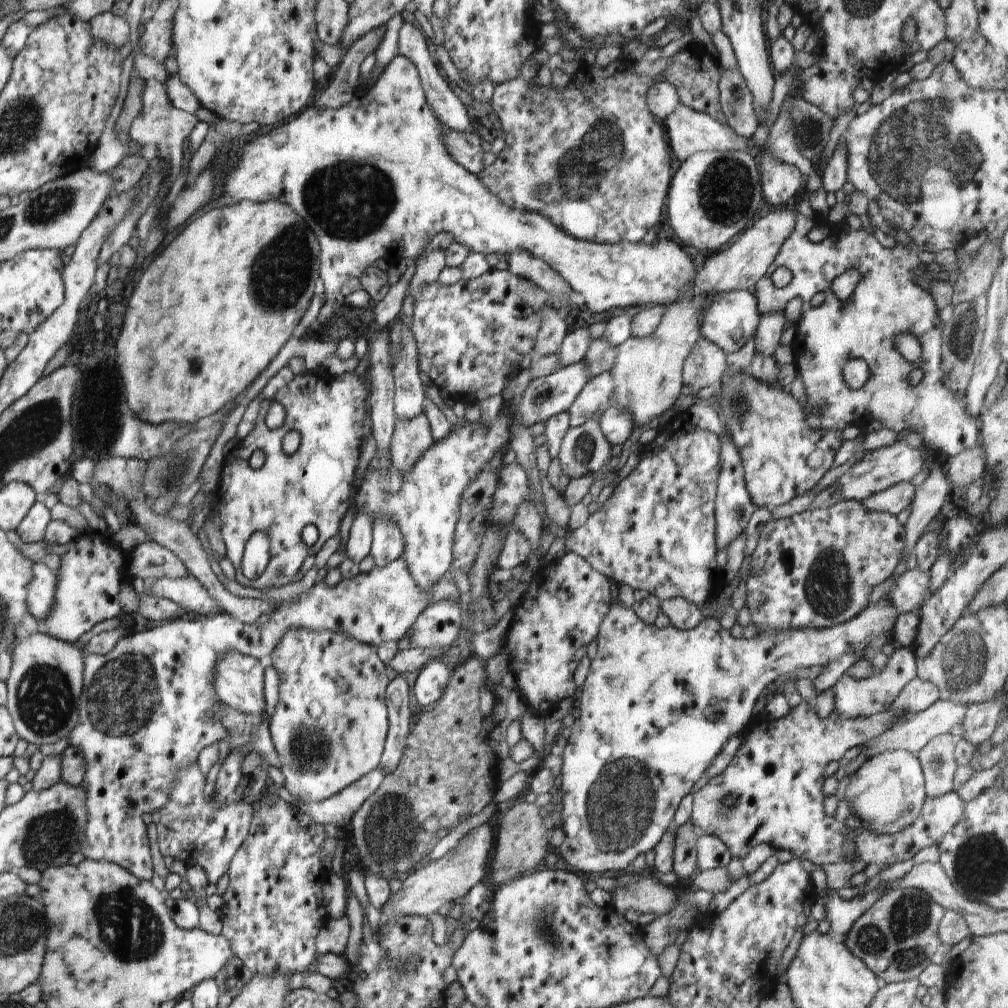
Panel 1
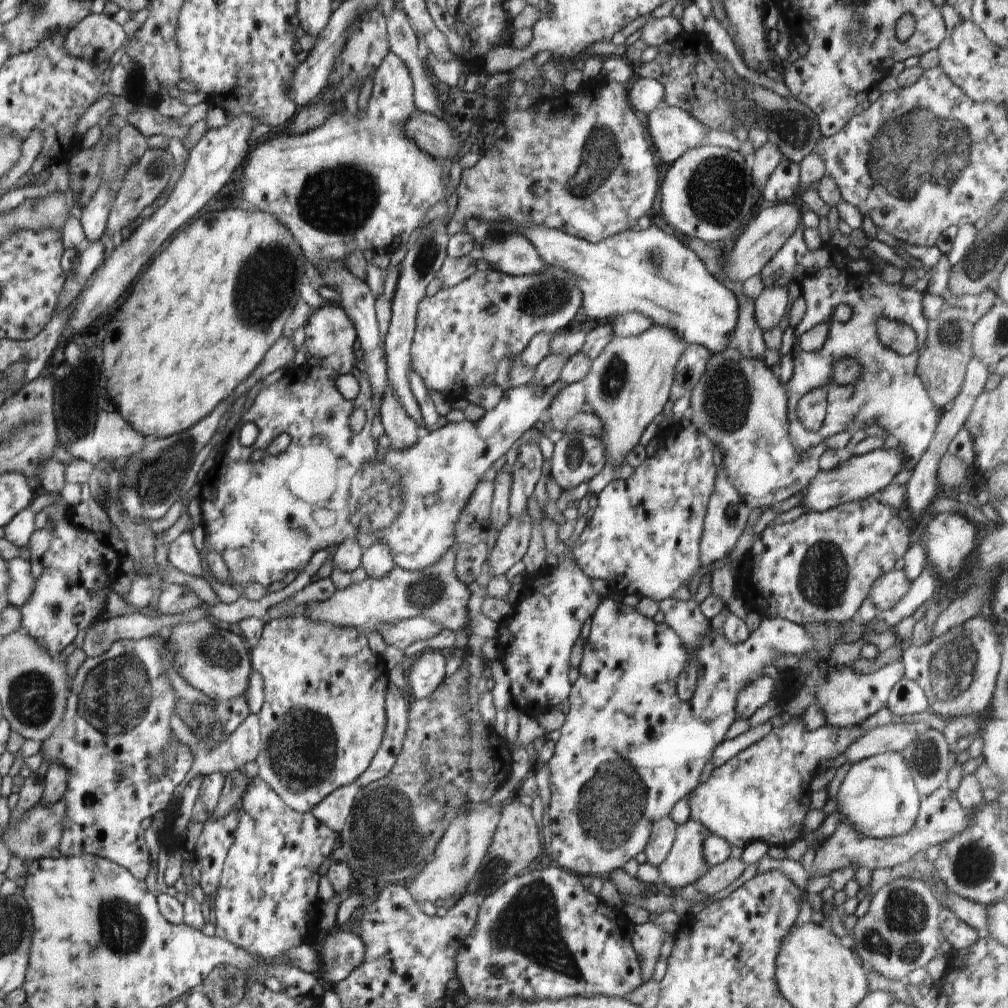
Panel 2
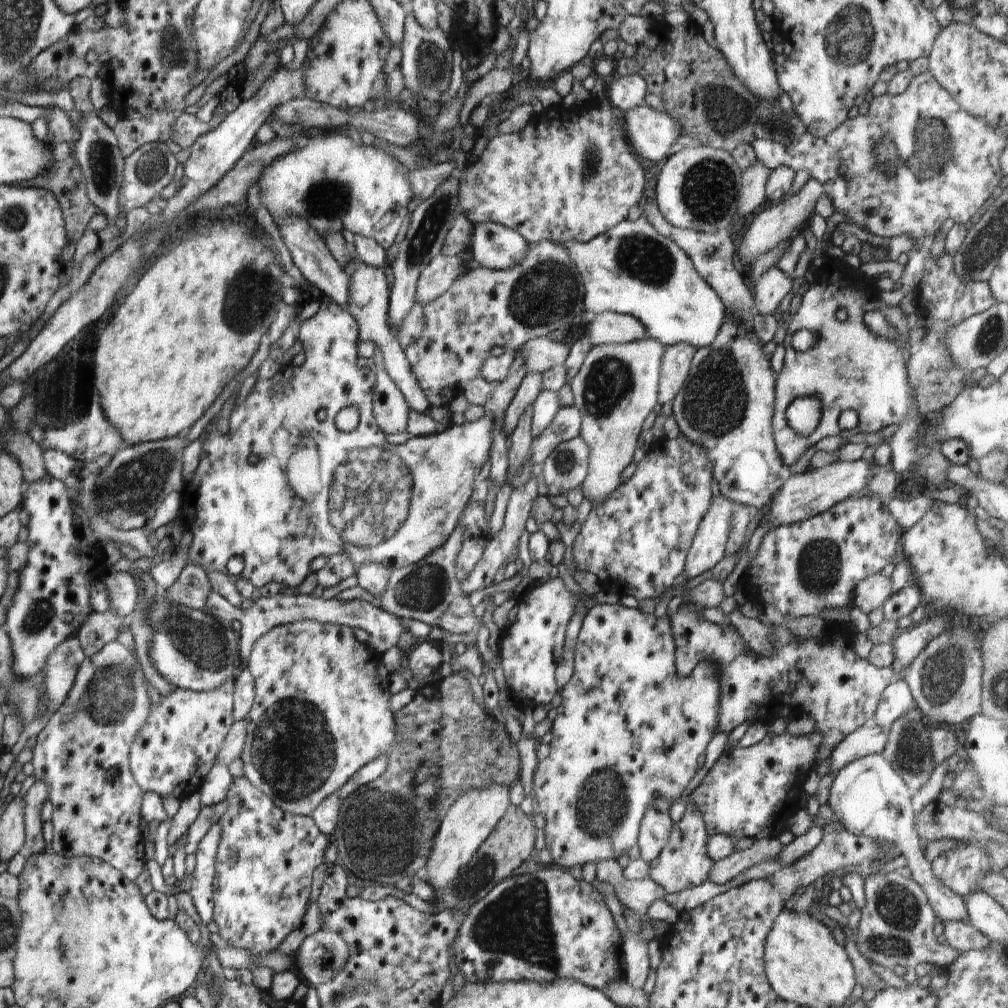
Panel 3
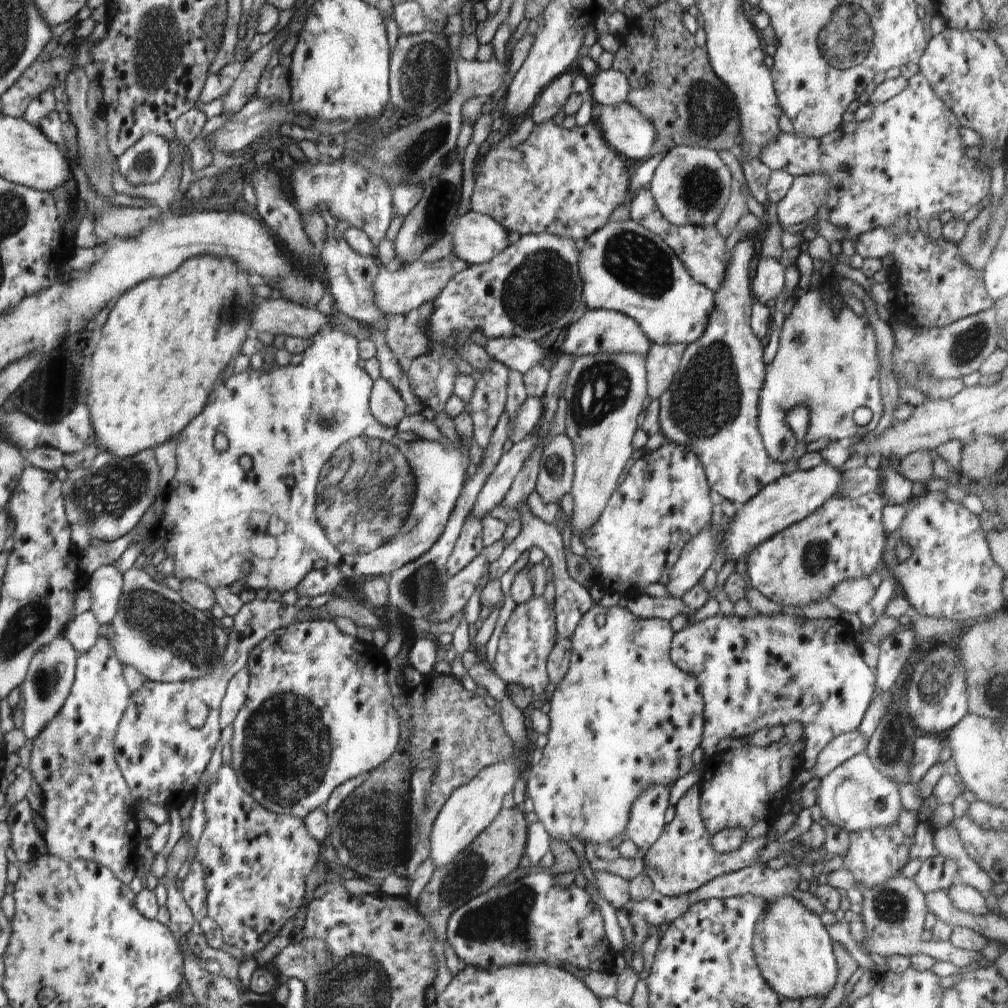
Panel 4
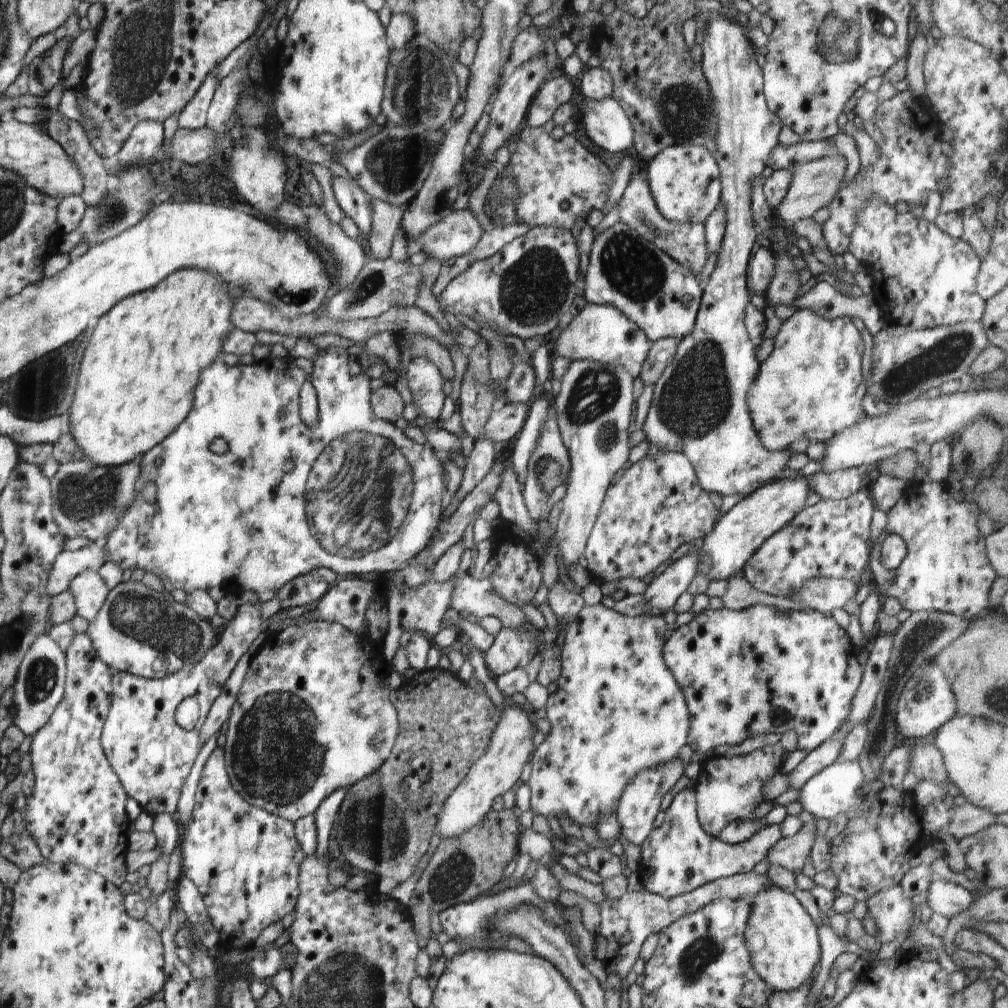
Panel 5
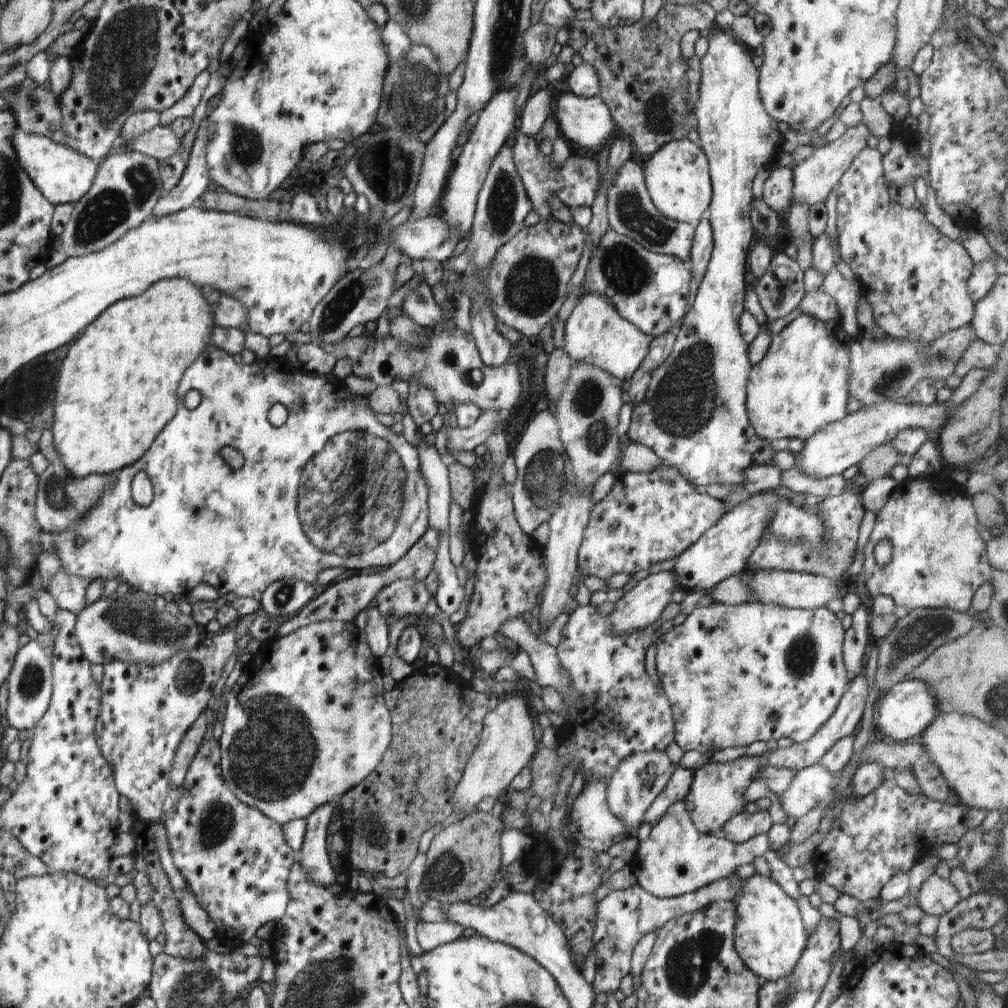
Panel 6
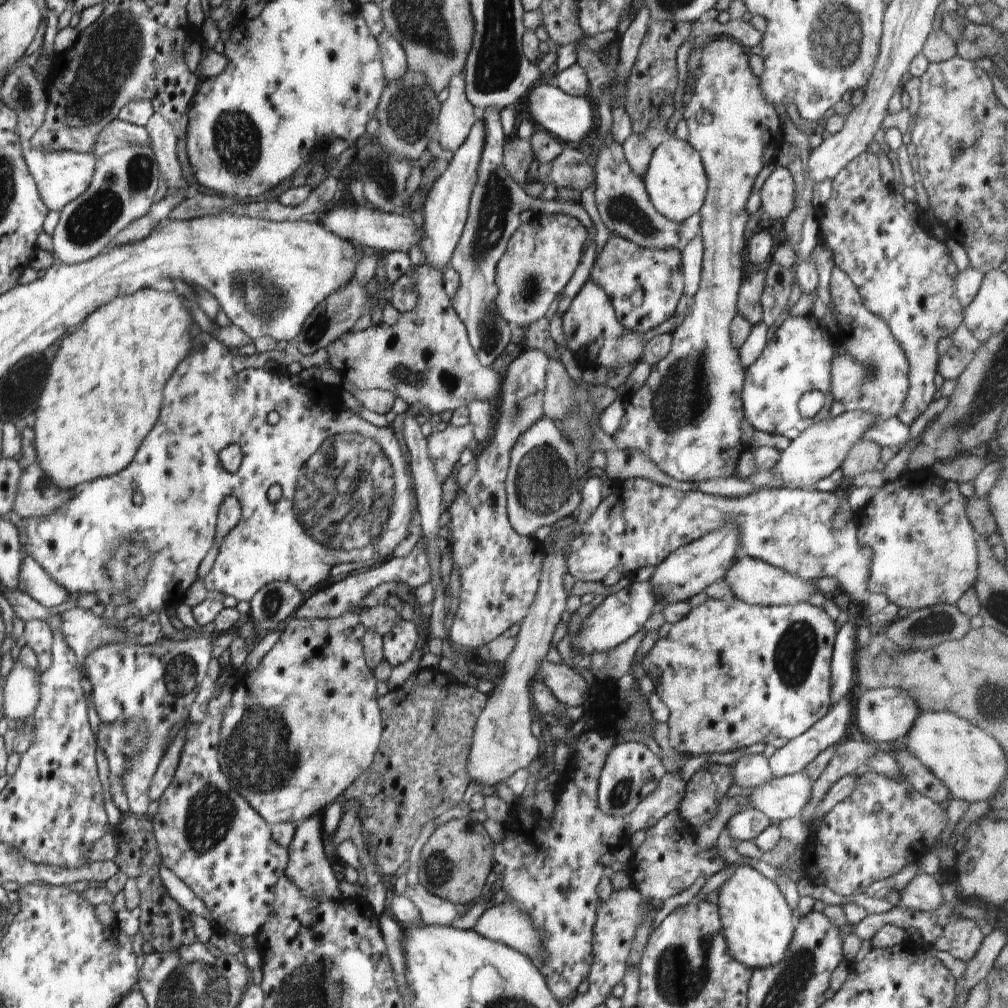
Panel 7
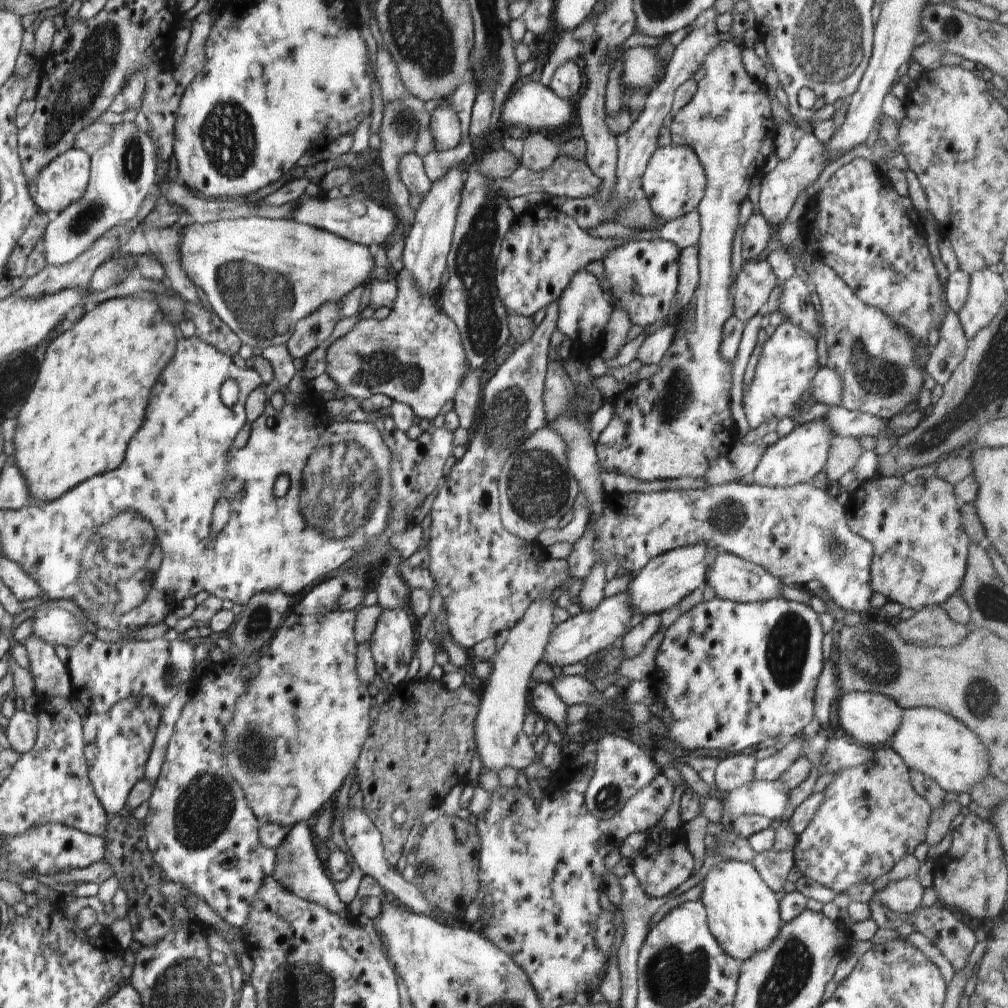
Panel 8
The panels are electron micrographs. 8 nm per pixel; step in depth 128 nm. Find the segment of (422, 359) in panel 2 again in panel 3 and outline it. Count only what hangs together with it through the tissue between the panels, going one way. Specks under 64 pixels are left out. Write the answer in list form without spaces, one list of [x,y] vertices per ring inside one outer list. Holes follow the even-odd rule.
[[[552,240],[528,243],[524,260],[516,266],[506,270],[491,270],[482,266],[466,270],[446,292],[436,300],[424,304],[424,330],[420,338],[406,348],[405,356],[430,402],[430,407],[448,408],[455,397],[463,394],[464,385],[472,378],[480,376],[482,362],[494,346],[507,352],[516,352],[528,340],[547,337],[563,325],[570,324],[580,312],[585,311],[584,300],[583,280],[562,243]]]

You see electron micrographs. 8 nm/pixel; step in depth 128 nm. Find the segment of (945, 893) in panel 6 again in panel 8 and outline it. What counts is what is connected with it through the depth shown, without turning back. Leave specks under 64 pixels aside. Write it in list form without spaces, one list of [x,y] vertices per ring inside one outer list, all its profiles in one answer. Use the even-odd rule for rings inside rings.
[[[916,877],[892,882],[889,881],[882,890],[876,891],[870,901],[878,901],[898,914],[913,913],[920,908],[924,889]]]

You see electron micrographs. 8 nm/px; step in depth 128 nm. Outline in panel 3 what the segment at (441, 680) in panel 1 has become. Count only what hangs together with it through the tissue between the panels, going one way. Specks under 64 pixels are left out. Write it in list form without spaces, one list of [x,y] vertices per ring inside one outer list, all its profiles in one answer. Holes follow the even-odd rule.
[[[425,639],[418,642],[408,656],[408,667],[412,672],[412,679],[420,680],[421,686],[427,685],[429,676],[432,676],[442,662],[442,650]]]

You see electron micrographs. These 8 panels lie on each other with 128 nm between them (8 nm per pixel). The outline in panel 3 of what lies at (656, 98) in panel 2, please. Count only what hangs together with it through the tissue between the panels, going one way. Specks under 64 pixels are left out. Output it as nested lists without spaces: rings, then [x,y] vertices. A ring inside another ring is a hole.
[[[638,74],[626,77],[614,75],[612,84],[606,87],[605,96],[615,109],[632,110],[648,103],[648,84]]]

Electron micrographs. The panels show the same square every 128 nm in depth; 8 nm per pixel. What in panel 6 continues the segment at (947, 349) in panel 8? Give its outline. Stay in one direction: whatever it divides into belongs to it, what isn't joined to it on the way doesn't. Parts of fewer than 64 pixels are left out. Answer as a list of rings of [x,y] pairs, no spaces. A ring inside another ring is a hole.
[[[974,337],[968,348],[960,356],[960,360],[956,362],[954,374],[958,378],[963,378],[966,373],[972,368],[984,368],[989,370],[992,364],[995,363],[996,357],[1001,348],[995,345],[986,344],[978,337]]]

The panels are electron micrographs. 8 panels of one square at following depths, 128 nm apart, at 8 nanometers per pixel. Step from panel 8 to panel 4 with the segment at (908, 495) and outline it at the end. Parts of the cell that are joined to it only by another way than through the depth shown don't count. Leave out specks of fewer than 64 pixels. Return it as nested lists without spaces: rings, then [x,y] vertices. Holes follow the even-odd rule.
[[[927,491],[919,497],[912,496],[900,526],[887,533],[883,558],[886,568],[897,580],[898,590],[903,592],[911,608],[919,615],[942,617],[965,624],[969,620],[991,617],[995,612],[1006,608],[1002,594],[1005,572],[994,562],[987,538],[980,526],[978,515],[958,503],[948,499],[942,491]],[[896,540],[903,540],[912,548],[912,555],[898,563],[895,556]]]

